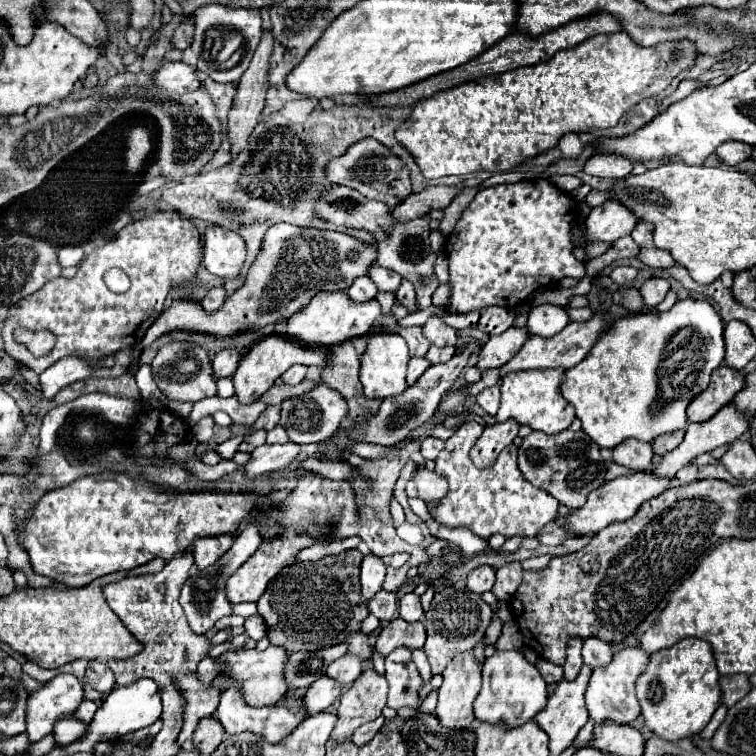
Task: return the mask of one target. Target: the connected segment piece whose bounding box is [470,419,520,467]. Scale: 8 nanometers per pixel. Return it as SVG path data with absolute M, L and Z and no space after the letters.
M508 419L504 423L486 425L482 437L476 441L476 445L470 449L470 457L476 467L490 467L496 463L502 449L506 449L514 437L518 435L520 423L514 419Z

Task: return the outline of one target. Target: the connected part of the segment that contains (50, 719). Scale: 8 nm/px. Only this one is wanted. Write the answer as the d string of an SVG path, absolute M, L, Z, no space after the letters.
M56 675L52 681L44 683L44 687L30 693L26 709L26 733L30 741L40 741L48 733L52 733L56 721L72 715L82 701L84 701L84 687L76 675Z

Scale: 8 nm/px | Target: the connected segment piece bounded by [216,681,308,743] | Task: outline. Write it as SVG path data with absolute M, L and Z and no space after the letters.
M234 681L228 689L222 691L220 705L218 705L218 711L216 711L216 719L222 723L222 727L226 729L228 735L238 735L242 731L252 731L252 733L264 735L264 739L270 741L270 743L280 743L284 737L288 737L308 717L304 699L292 699L292 697L288 699L288 697L282 697L274 705L252 707L252 705L248 705L244 701L242 689L238 689L238 687L240 687L240 683Z

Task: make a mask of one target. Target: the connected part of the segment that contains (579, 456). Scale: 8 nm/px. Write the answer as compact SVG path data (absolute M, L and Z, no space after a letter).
M564 429L564 433L556 435L532 431L528 437L524 437L518 449L518 467L534 487L548 491L560 501L560 505L566 505L570 509L580 509L586 503L588 495L604 485L606 473L606 465L600 457L600 447L582 429Z

